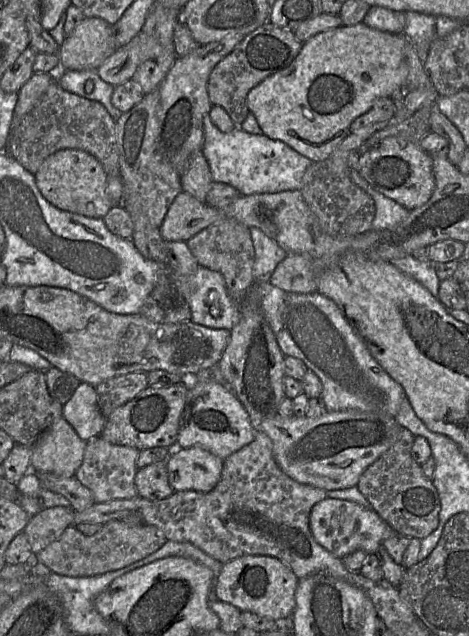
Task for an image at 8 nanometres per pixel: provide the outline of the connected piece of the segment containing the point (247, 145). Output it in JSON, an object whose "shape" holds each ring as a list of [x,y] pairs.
{"shape":[[[209,114],[203,117],[204,144],[201,150],[209,164],[214,182],[229,184],[242,195],[276,193],[288,190],[300,190],[306,169],[313,163],[280,140],[270,139],[264,134],[251,134],[235,127],[230,132],[220,131],[211,121]]]}

